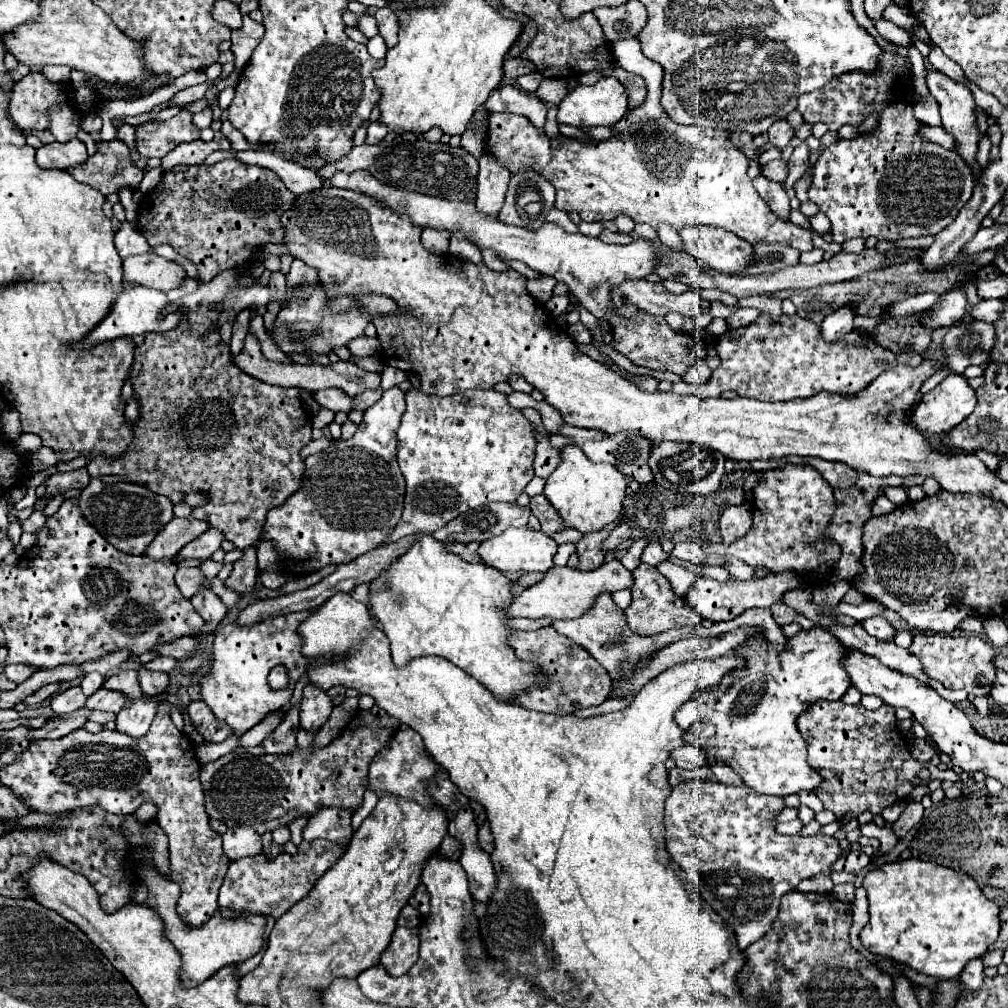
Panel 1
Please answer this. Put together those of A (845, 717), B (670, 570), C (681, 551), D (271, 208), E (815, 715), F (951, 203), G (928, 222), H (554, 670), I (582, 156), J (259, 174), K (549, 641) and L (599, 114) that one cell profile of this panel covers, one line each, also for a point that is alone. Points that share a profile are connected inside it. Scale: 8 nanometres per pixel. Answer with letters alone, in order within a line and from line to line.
A E
B
C
D J
F G
H K
I
L

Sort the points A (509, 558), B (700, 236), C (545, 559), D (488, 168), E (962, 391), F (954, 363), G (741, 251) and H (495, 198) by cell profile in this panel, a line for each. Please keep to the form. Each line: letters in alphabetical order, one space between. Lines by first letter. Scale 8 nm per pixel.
A C
B G
D H
E
F

